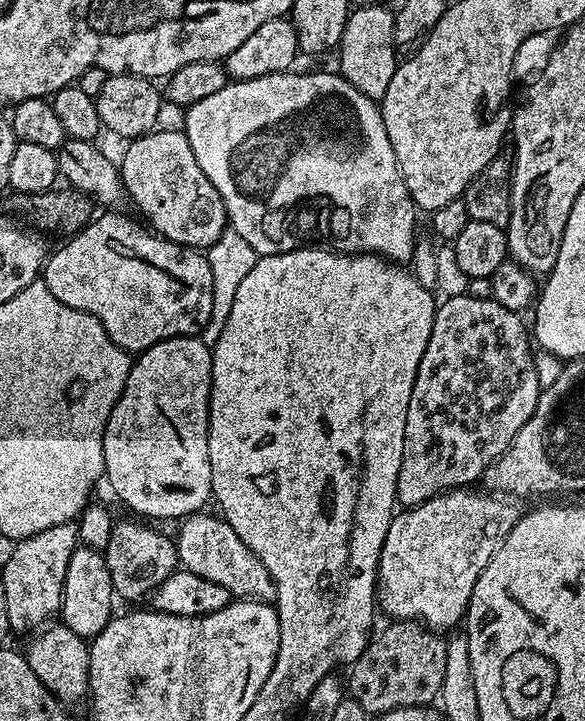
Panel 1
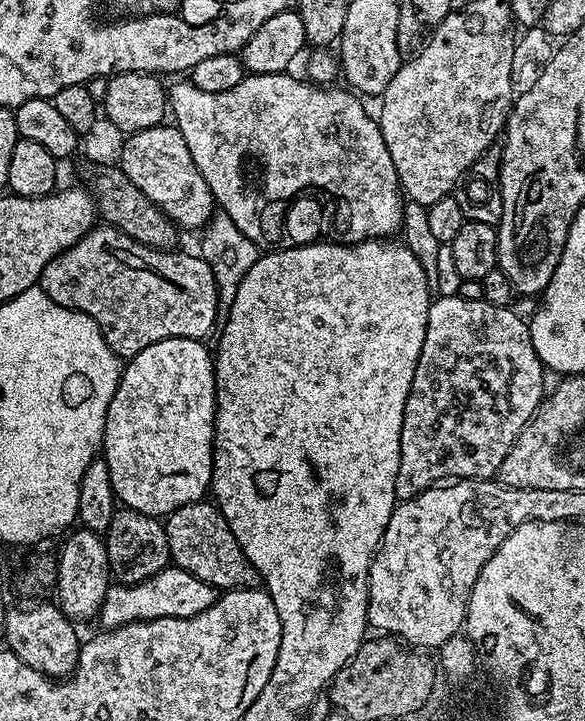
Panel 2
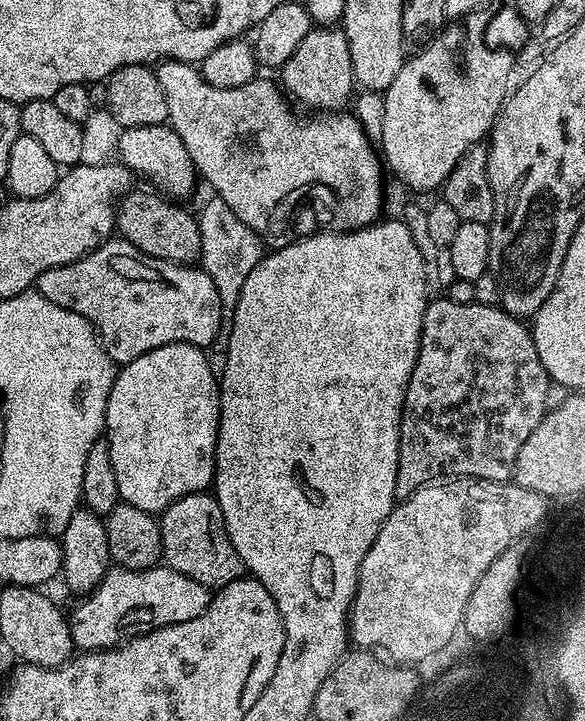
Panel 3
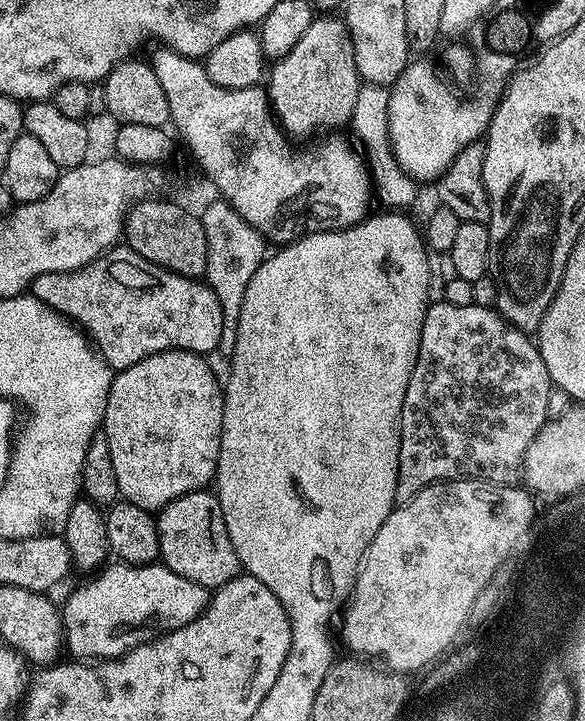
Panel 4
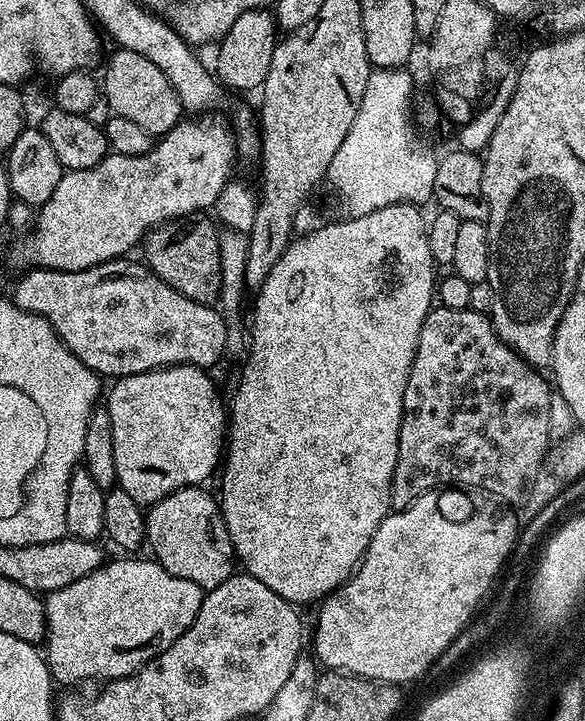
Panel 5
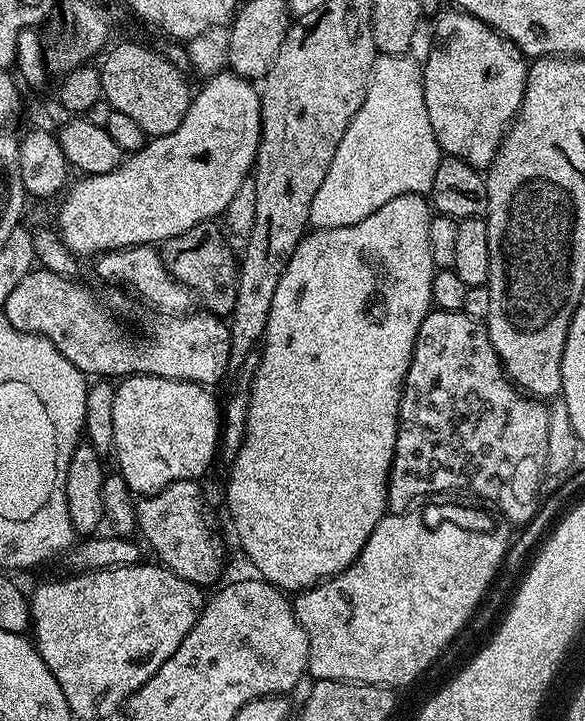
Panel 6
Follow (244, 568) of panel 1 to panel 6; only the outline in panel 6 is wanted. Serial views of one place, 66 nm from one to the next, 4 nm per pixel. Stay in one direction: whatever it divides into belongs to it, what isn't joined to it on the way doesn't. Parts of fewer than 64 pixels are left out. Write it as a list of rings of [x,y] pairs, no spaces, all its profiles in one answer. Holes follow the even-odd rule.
[[[176,480],[161,492],[148,494],[137,503],[136,527],[139,535],[144,535],[143,543],[152,547],[152,552],[163,567],[174,574],[207,586],[221,579],[226,561],[225,541],[212,533],[208,520],[204,517],[206,501],[201,485],[196,480]]]

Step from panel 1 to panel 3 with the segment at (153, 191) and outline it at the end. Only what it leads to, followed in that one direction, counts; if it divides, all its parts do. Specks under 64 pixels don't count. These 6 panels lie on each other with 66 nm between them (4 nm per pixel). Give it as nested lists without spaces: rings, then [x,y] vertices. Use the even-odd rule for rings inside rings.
[[[167,123],[155,124],[154,126],[134,126],[124,128],[121,137],[118,138],[116,155],[119,163],[123,164],[129,172],[145,176],[153,180],[165,197],[180,198],[176,196],[188,196],[198,184],[198,173],[182,138]]]

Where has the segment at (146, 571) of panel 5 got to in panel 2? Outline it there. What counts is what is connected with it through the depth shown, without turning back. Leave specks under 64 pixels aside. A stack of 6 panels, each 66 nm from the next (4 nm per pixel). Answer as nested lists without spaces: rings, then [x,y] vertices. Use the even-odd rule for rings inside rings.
[[[175,566],[162,569],[158,574],[146,578],[137,584],[113,583],[108,589],[98,617],[101,629],[120,628],[123,624],[133,624],[139,620],[157,620],[158,618],[190,618],[210,610],[214,606],[218,589],[202,578],[194,578],[186,570]]]

